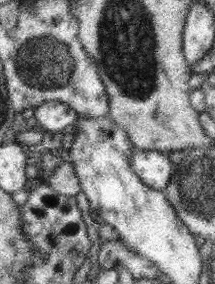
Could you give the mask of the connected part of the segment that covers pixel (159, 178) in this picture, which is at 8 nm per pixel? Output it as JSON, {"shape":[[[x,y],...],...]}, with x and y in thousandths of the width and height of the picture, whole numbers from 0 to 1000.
{"shape":[[[619,518],[614,599],[642,627],[716,669],[763,673],[809,613],[805,574],[730,528],[660,528]]]}

